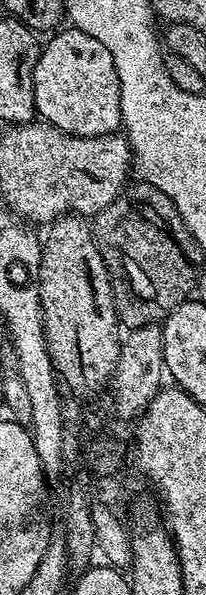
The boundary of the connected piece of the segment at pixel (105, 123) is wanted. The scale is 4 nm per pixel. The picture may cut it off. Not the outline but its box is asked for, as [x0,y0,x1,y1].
[33,28,121,138]

